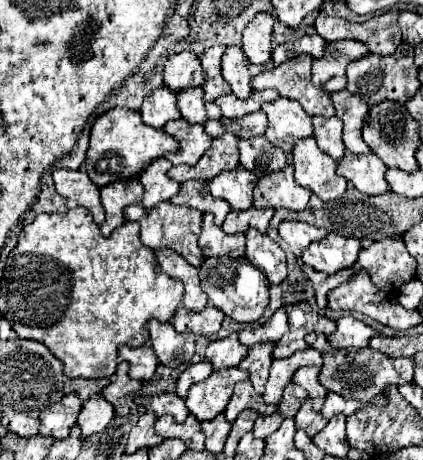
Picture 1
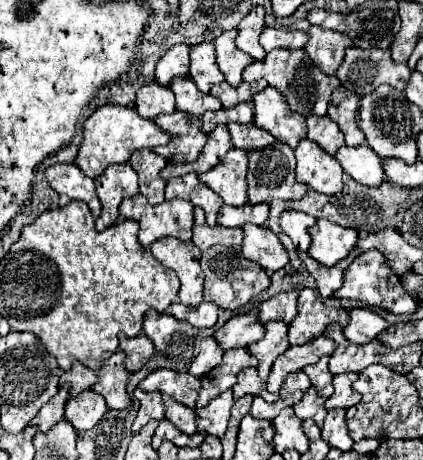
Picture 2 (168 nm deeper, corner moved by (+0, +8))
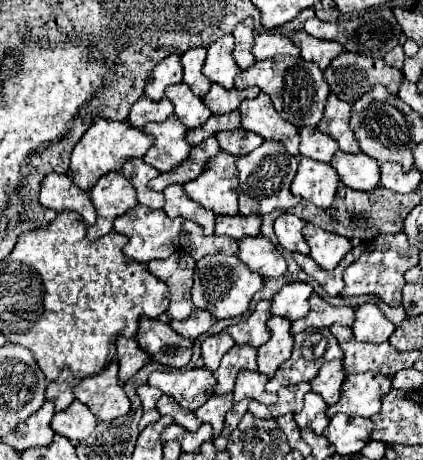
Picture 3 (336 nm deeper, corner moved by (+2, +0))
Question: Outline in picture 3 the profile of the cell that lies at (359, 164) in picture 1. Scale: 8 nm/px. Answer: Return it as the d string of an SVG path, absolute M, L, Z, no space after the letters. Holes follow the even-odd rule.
M338 150L332 158L332 168L338 172L340 182L352 190L372 192L380 186L380 168L378 162L364 152L344 154Z

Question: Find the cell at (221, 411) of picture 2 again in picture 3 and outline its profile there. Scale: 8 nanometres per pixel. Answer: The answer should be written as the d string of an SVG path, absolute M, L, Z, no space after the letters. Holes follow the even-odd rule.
M226 394L226 396L212 396L206 404L202 404L194 414L198 416L200 422L206 422L214 428L214 436L212 438L218 438L222 428L224 428L224 416L226 412L234 406L234 400L232 400L232 394Z

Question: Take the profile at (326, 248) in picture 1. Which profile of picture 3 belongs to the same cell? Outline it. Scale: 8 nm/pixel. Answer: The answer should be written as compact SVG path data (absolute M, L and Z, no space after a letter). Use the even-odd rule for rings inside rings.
M306 224L302 234L310 246L312 260L322 270L334 270L338 266L338 262L352 250L352 244L348 238L334 234L334 232L326 232L322 228L316 228L314 224Z

